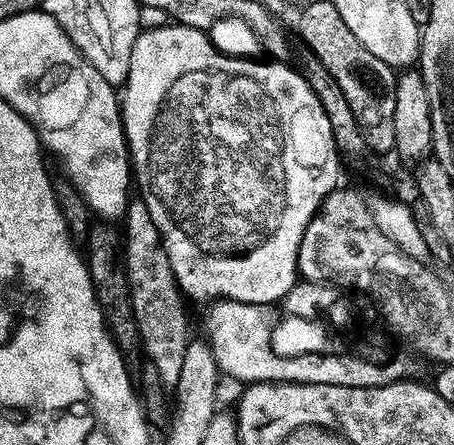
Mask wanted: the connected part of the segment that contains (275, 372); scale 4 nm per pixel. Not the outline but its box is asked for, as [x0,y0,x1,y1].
[205,300,402,388]

